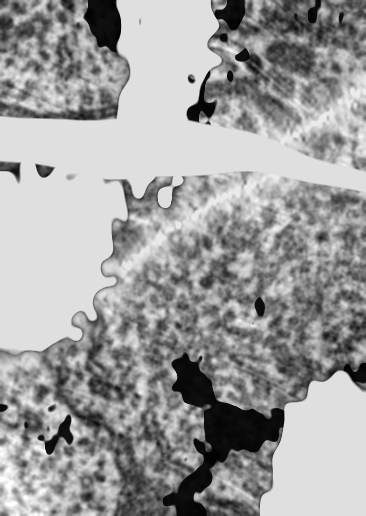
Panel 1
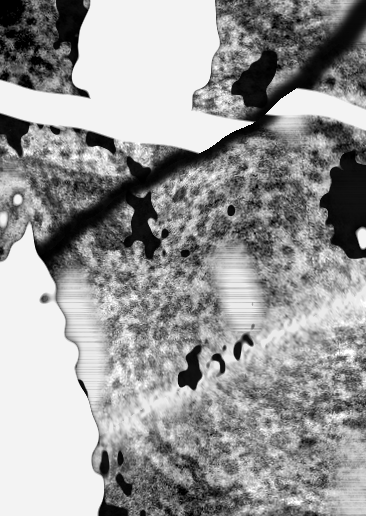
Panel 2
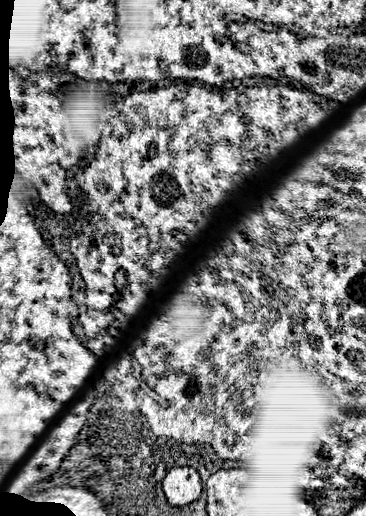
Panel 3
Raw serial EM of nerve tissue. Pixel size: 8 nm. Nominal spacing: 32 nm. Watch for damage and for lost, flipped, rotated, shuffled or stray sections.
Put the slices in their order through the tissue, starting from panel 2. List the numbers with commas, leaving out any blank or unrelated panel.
2, 1, 3

